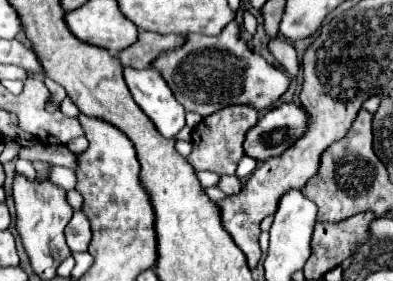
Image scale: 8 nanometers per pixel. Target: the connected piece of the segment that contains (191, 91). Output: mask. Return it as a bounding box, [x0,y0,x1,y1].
[152,20,290,118]

